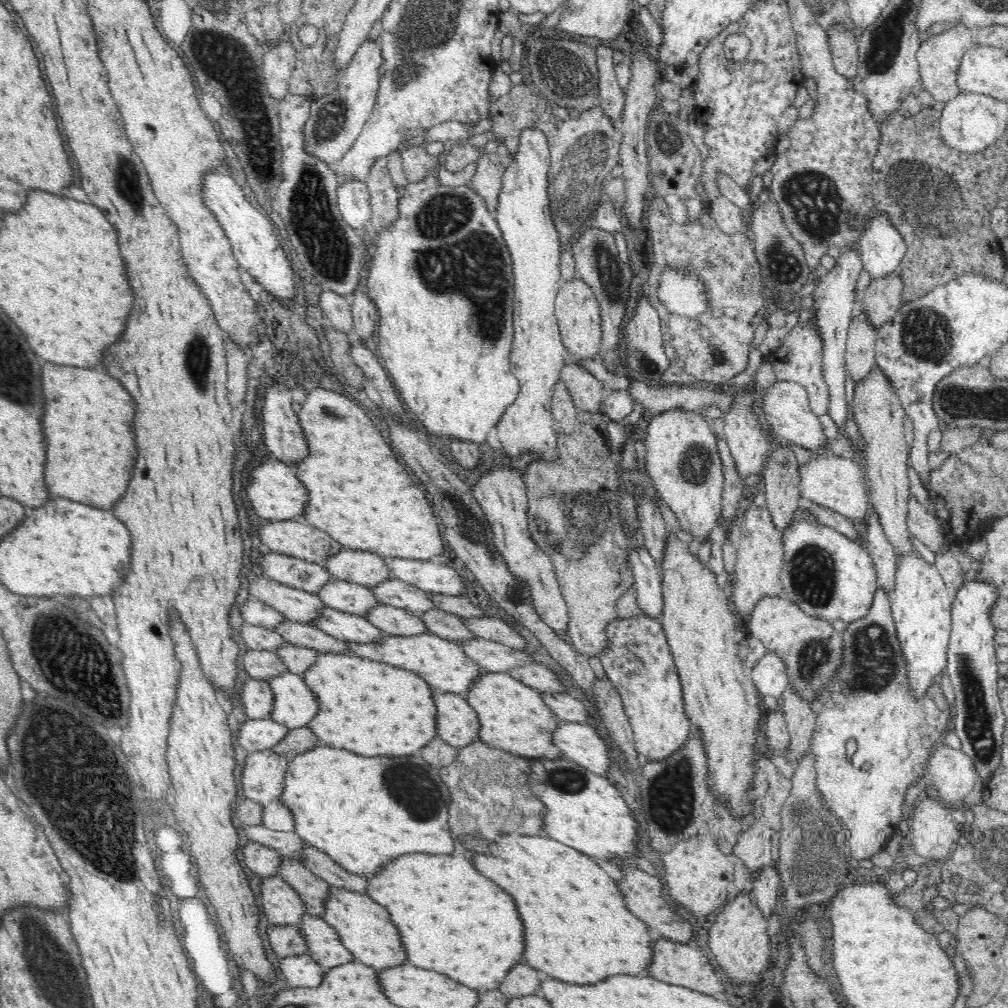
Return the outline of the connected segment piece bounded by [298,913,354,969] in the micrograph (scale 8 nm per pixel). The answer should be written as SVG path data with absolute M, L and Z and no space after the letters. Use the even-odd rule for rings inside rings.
M306 913L298 926L300 933L306 939L310 958L320 967L336 968L342 966L341 964L354 961L350 951L342 945L338 933L323 919Z

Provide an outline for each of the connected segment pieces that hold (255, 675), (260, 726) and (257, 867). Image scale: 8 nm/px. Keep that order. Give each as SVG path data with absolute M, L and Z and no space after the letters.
M249 649L242 656L244 670L252 679L268 680L289 670L275 651Z
M270 718L248 719L238 732L238 742L248 752L270 749L288 734L289 728Z
M248 840L241 850L244 857L244 864L252 872L259 874L263 878L277 876L282 858L279 852L264 844L250 840Z

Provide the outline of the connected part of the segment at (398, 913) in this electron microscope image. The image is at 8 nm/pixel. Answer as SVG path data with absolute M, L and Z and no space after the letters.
M410 854L368 878L366 894L390 912L408 958L418 968L446 974L476 991L498 989L524 950L514 900L480 876L466 858Z

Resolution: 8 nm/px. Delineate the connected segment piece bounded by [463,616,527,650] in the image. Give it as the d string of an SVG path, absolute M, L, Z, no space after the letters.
M470 617L463 619L466 628L475 634L510 648L524 649L526 640L508 623L496 617Z

